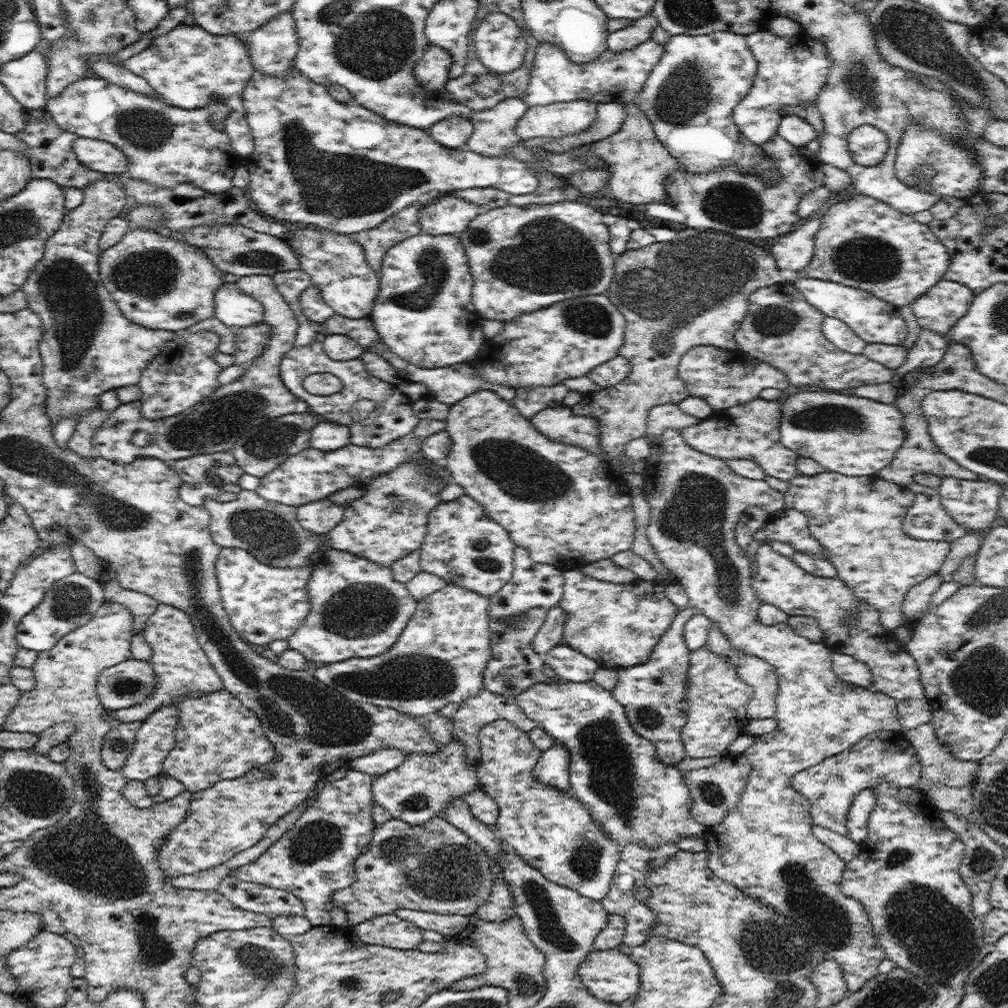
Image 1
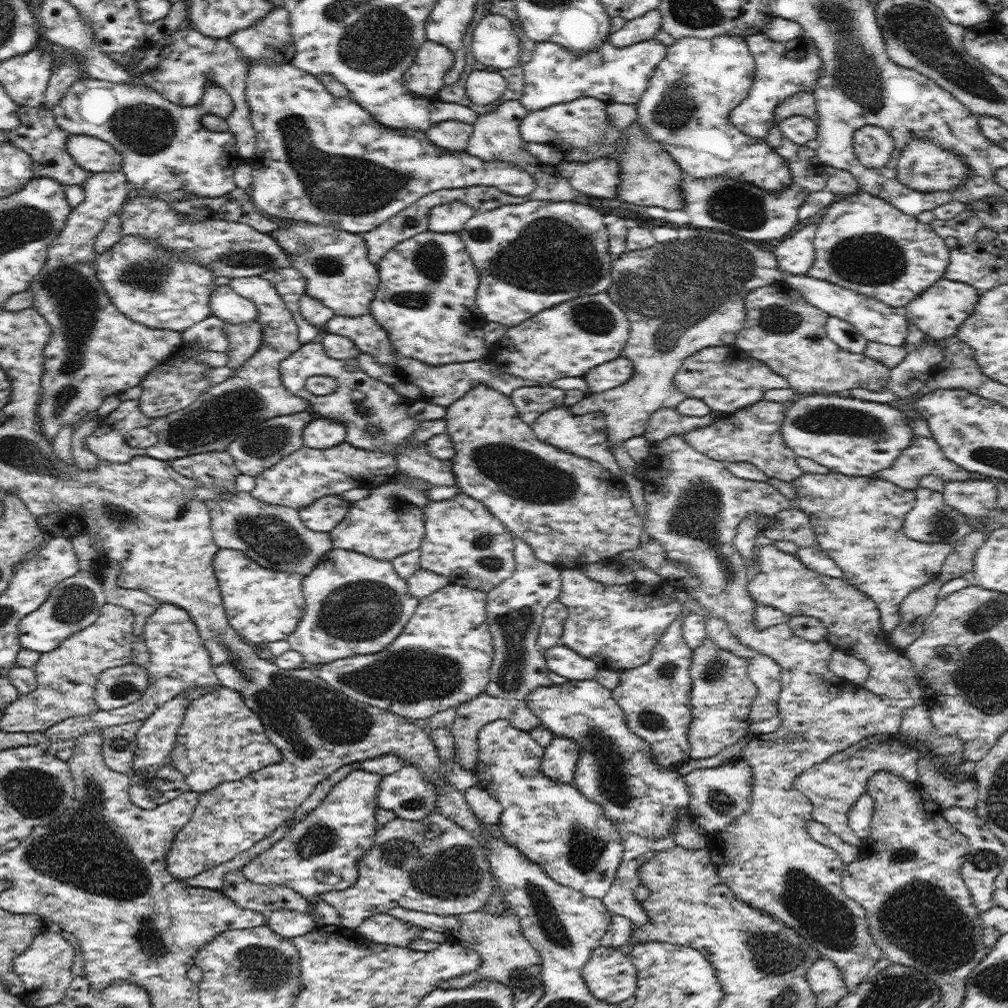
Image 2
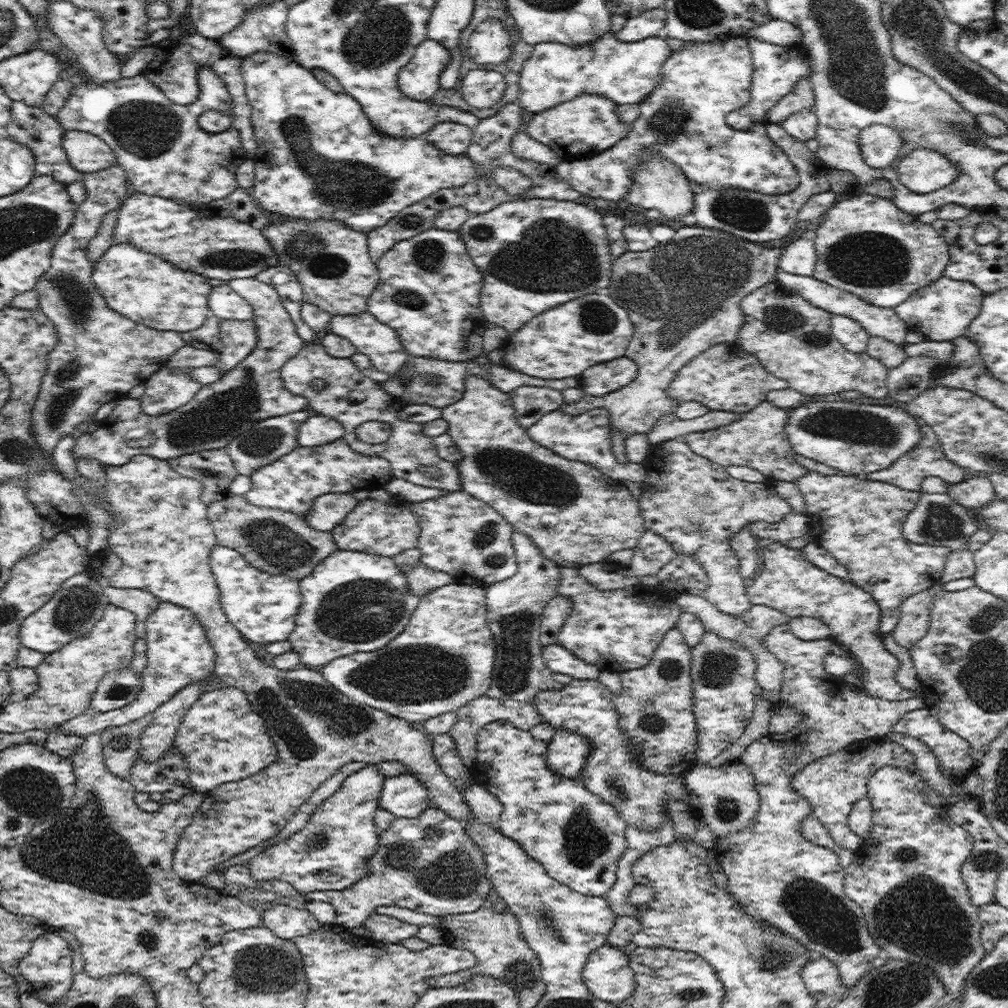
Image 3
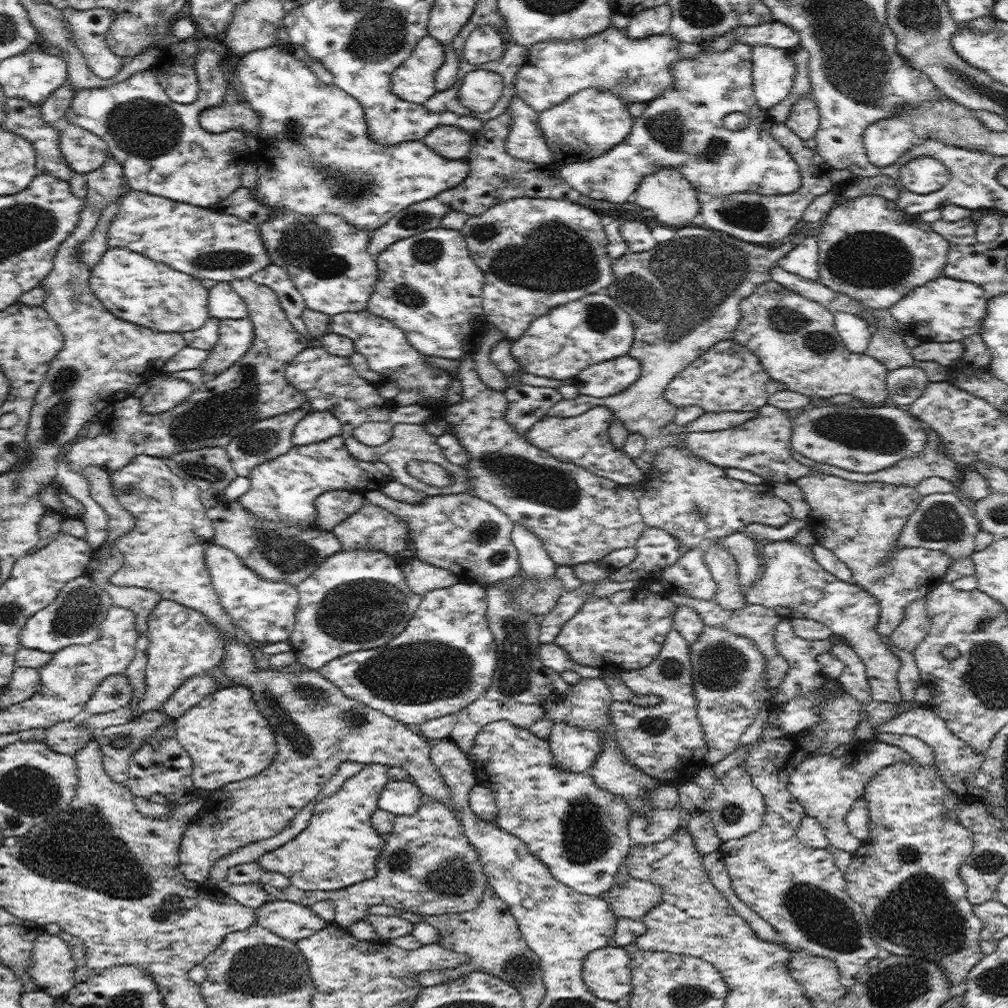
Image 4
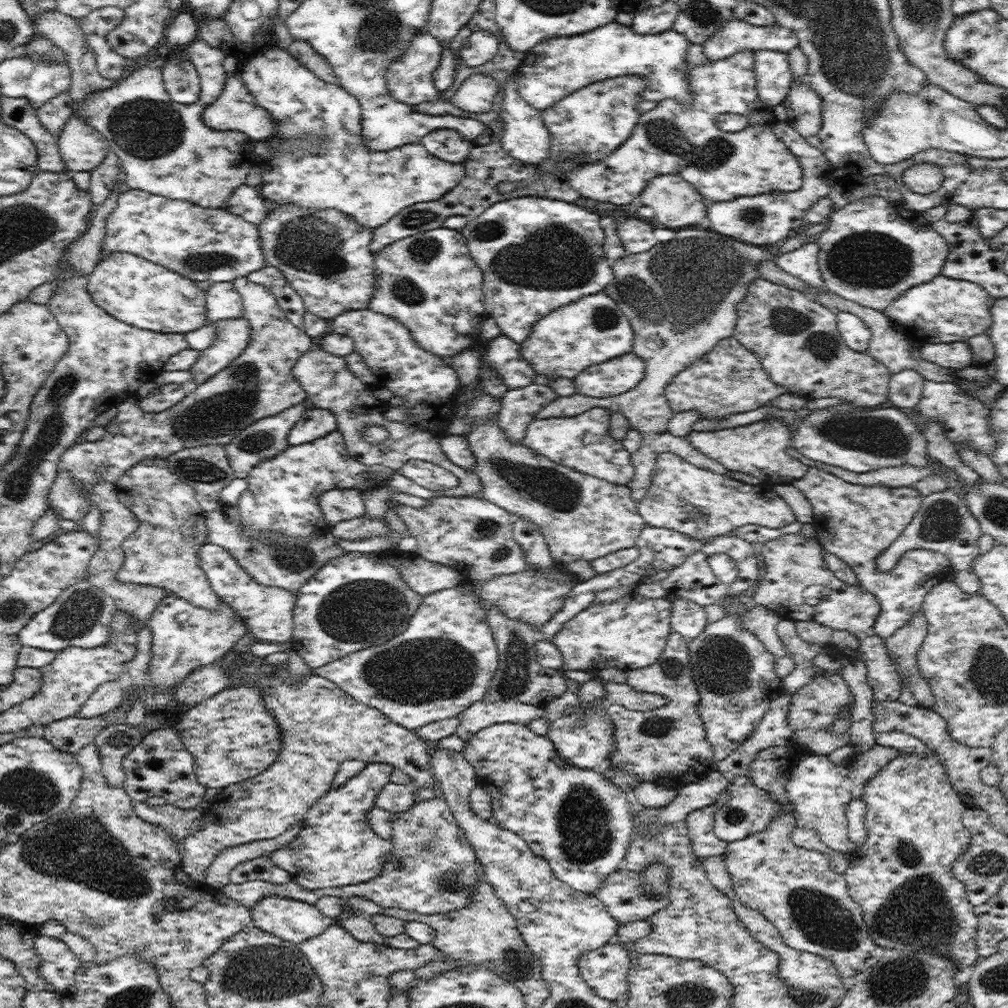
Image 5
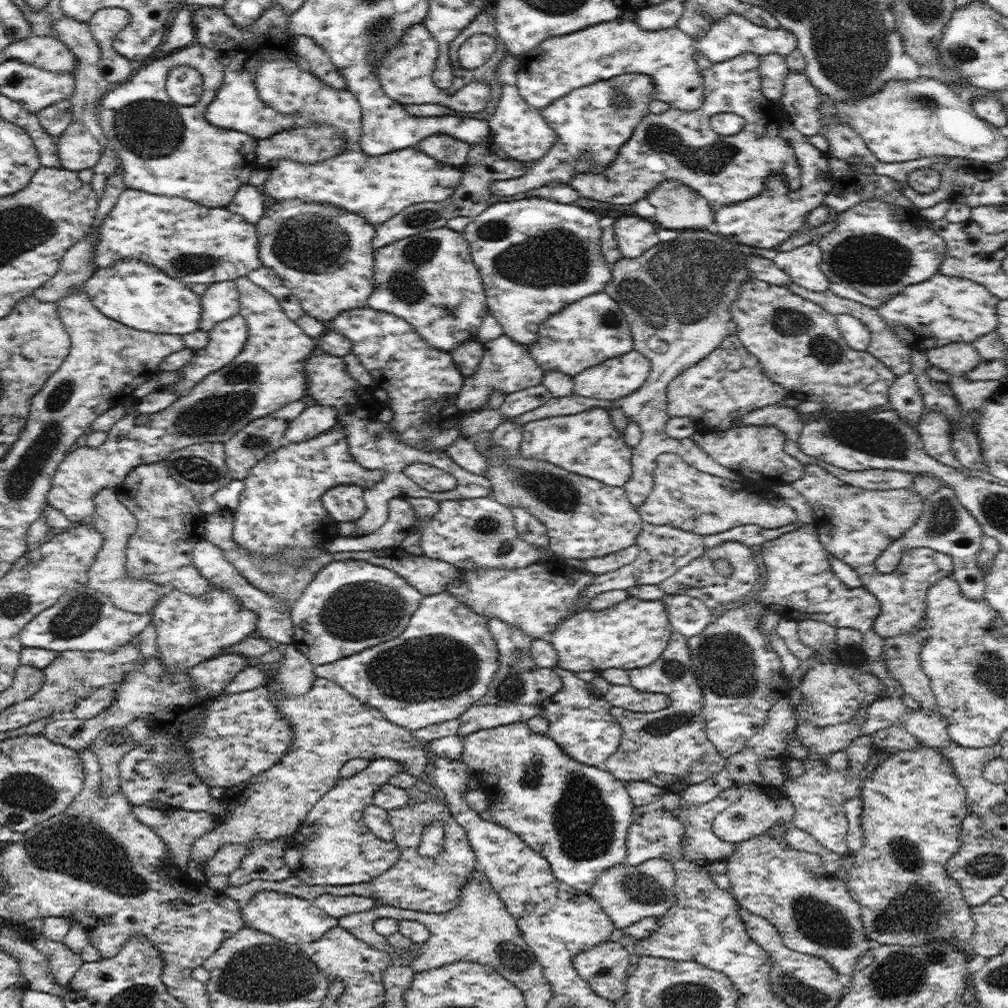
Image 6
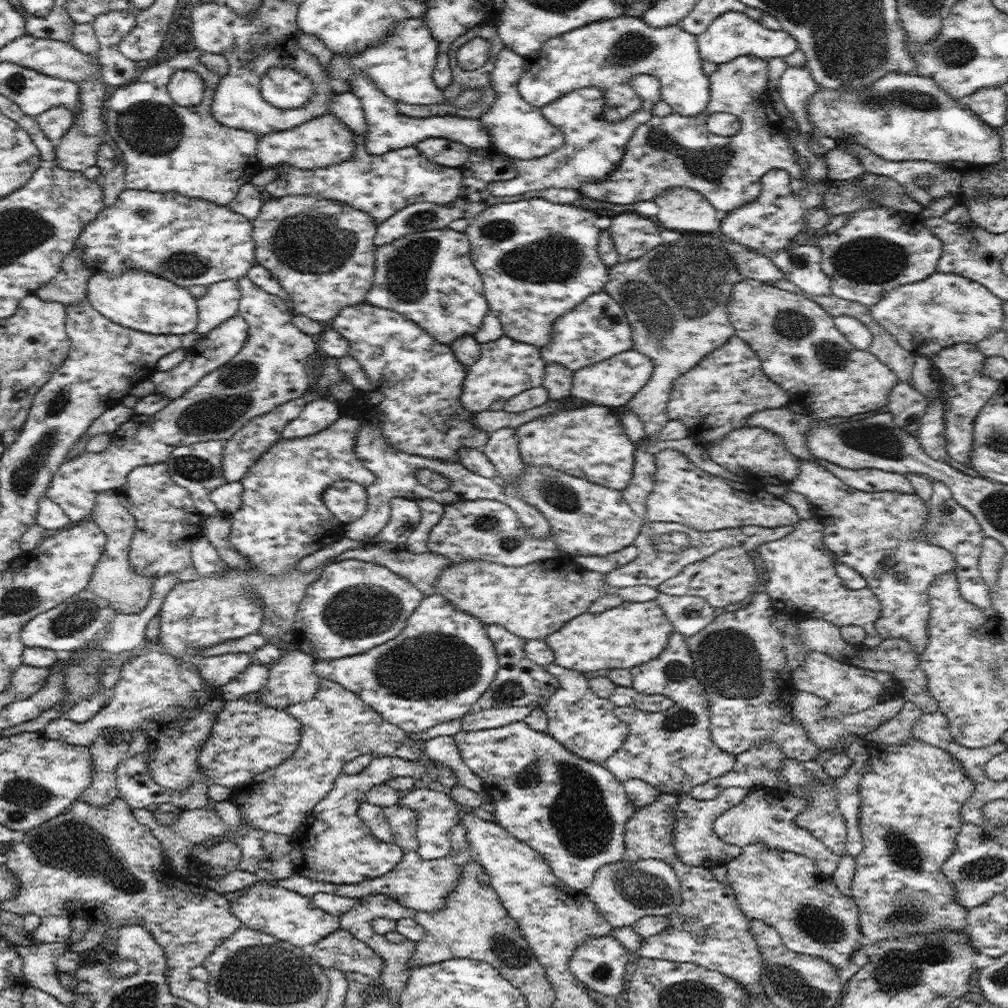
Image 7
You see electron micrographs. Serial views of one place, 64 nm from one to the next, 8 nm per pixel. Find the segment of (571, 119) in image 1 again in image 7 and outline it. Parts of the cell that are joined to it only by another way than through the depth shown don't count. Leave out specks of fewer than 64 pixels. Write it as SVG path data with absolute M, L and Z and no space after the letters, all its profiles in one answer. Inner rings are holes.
M640 75L629 78L629 86L634 88L634 92L638 94L637 96L641 99L641 108L636 110L631 116L624 117L620 121L608 121L604 117L605 112L605 95L604 89L600 87L584 87L581 89L576 89L575 91L570 91L567 95L562 96L559 100L544 106L541 109L542 115L550 124L554 124L556 128L560 129L560 132L566 138L564 145L556 149L554 152L547 154L546 156L540 158L534 158L530 160L520 160L511 159L510 163L516 165L517 176L508 179L490 182L488 190L492 196L518 196L518 194L524 194L524 192L530 192L530 190L542 190L542 188L572 188L574 190L580 190L578 184L586 182L586 180L604 180L607 178L608 174L611 174L620 164L622 160L622 155L626 151L626 145L630 140L632 134L640 124L648 123L652 119L652 107L657 101L661 100L661 84L660 82L651 75Z

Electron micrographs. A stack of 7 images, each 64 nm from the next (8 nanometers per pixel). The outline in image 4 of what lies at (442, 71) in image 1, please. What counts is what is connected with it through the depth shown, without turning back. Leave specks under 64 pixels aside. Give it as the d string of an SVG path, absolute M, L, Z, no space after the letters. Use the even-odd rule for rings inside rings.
M424 36L408 60L392 74L392 91L401 100L424 105L436 94L435 77L445 59L439 42L432 36Z

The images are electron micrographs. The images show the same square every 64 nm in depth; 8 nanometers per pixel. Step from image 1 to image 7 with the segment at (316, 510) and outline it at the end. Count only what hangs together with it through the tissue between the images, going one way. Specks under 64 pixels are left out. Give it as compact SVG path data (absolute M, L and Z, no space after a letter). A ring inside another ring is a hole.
M336 480L323 491L323 504L340 522L359 520L368 506L366 486L352 480Z

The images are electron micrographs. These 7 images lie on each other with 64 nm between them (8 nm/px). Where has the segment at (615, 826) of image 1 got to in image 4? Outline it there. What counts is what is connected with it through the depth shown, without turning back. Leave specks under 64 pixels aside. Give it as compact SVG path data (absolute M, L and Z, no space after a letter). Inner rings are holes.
M598 677L594 679L579 679L578 682L570 685L568 693L562 693L556 699L544 699L544 702L540 705L543 706L544 710L546 710L546 715L550 716L550 720L554 723L565 721L566 724L572 724L572 726L576 726L580 730L592 730L592 732L600 732L602 734L602 749L598 753L594 765L590 768L594 784L598 788L603 788L605 792L613 795L616 799L624 800L636 816L648 816L656 808L654 808L652 801L647 795L656 791L658 786L670 784L642 772L624 757L624 751L620 749L616 737L612 734L610 705L613 701L607 684L602 677Z

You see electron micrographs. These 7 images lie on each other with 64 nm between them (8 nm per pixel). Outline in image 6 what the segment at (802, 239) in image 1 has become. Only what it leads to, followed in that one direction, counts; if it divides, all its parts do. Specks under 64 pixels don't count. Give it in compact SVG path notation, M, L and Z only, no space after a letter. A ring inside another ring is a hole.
M808 243L790 251L778 249L773 261L778 268L790 275L792 282L809 291L828 291L830 282L820 268L822 255L822 249L818 245Z

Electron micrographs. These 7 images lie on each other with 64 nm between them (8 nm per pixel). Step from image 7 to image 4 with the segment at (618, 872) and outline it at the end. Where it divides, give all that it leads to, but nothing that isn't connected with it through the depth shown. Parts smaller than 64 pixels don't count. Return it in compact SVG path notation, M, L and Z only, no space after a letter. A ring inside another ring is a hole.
M629 875L624 886L618 886L617 880L614 880L614 886L605 893L604 899L612 903L612 911L617 917L638 920L660 905L662 886Z

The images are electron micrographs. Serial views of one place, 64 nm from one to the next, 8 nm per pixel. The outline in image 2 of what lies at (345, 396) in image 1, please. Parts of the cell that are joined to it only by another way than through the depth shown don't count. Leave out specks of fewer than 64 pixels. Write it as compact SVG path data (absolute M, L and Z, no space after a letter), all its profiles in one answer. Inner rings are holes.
M309 342L300 345L287 359L280 363L280 378L288 392L309 402L309 410L320 416L342 423L347 428L346 442L356 448L369 451L396 451L398 475L410 475L428 481L430 486L458 486L456 476L452 472L452 462L434 458L428 454L425 442L416 448L408 448L404 443L410 441L414 431L420 427L420 421L408 414L411 401L396 393L387 383L372 378L360 369L358 359L338 360L328 356L322 343ZM326 375L337 381L337 388L331 394L317 396L309 392L304 384L309 376ZM376 426L380 433L372 435L368 428Z

